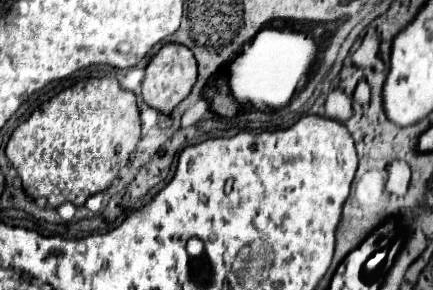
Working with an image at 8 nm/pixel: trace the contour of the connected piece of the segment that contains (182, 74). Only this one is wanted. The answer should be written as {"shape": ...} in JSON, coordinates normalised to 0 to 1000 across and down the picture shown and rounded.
{"shape":[[[406,148],[379,155],[337,231],[337,266],[328,279],[328,341],[337,348],[342,369],[351,369],[379,397],[393,397],[397,376],[439,328],[439,314],[453,286],[453,266],[457,266],[453,238],[457,238],[453,203],[439,169],[430,169],[425,155],[406,155]]]}

